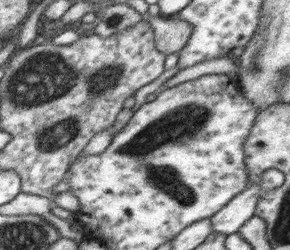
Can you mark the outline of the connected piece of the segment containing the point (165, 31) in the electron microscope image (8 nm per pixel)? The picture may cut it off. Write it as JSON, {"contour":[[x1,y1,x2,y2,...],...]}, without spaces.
{"contour":[[152,16,147,19,147,23,154,32,156,51,164,56,174,54,174,52,178,53,181,50,180,46,183,46,192,34,190,24,179,18]]}

